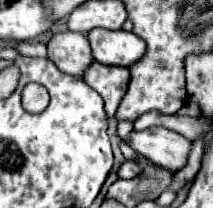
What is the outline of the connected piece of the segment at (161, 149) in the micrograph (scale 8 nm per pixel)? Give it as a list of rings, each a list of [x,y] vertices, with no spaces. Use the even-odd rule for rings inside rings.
[[[151,126],[143,132],[133,130],[129,136],[129,146],[153,164],[177,172],[187,164],[193,142],[163,126]]]

